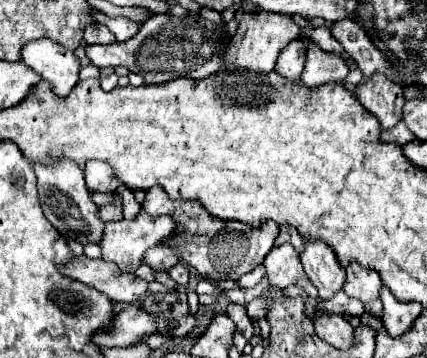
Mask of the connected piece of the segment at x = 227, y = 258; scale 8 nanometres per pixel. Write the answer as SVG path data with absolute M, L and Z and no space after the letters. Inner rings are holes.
M172 202L172 210L170 210L172 218L176 220L176 224L180 228L184 228L184 234L180 238L174 238L172 242L176 242L180 248L180 260L184 260L188 266L196 268L198 274L206 280L238 280L240 276L252 272L258 264L262 264L264 256L274 248L274 240L278 238L278 226L274 222L268 222L264 226L244 226L242 222L224 222L212 214L208 214L208 210L204 210L204 206L200 206L200 202ZM244 248L244 258L236 258L230 250L242 250Z

